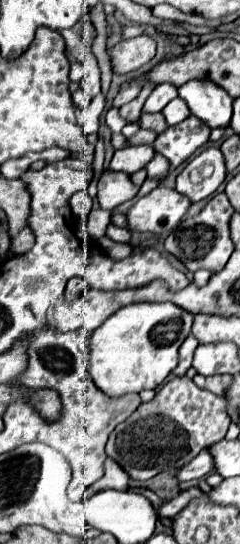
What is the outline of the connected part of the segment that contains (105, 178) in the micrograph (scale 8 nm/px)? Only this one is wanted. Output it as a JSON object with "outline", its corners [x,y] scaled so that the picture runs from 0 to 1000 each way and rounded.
{"outline":[[[425,314],[425,325],[408,333],[408,373],[425,384],[475,388],[492,377],[542,369],[575,355],[575,340],[542,333],[542,322],[525,318],[442,318]]]}

